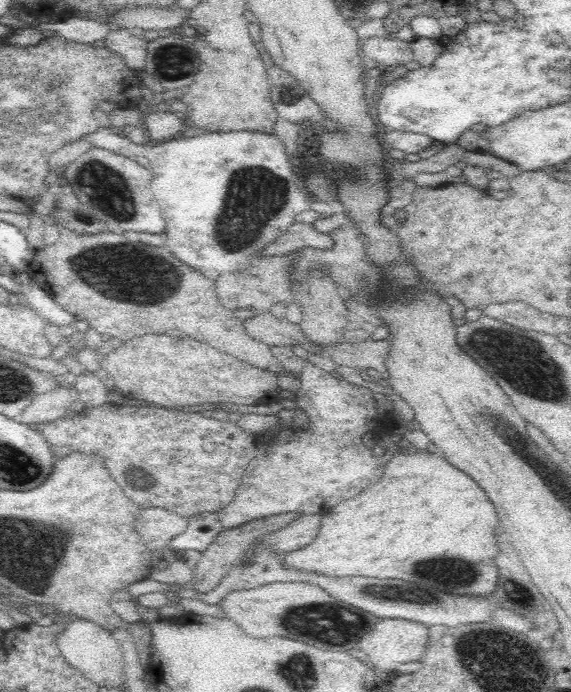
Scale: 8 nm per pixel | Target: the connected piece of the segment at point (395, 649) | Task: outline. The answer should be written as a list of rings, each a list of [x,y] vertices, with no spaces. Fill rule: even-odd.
[[[380,620],[360,638],[360,650],[370,656],[376,668],[394,670],[403,662],[419,661],[430,636],[429,628],[408,620]]]

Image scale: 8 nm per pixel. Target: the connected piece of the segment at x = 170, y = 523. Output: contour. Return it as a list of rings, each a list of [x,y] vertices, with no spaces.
[[[145,508],[135,522],[135,530],[138,531],[143,544],[146,544],[154,555],[166,548],[170,540],[184,532],[187,527],[187,518],[164,508]]]

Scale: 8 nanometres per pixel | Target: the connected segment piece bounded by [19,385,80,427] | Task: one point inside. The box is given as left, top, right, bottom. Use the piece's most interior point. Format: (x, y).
(49, 406)

